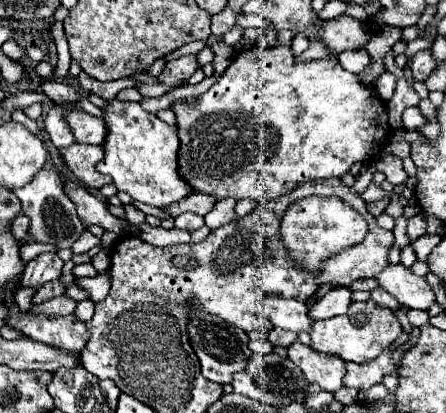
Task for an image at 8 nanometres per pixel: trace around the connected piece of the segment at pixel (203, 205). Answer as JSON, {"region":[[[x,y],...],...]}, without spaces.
{"region":[[[190,193],[188,197],[180,199],[178,203],[172,203],[168,207],[164,207],[164,211],[170,215],[170,217],[178,217],[180,213],[184,211],[192,211],[192,213],[198,213],[198,215],[206,215],[212,207],[214,207],[216,199],[208,197],[208,195],[200,195],[200,193]]]}

